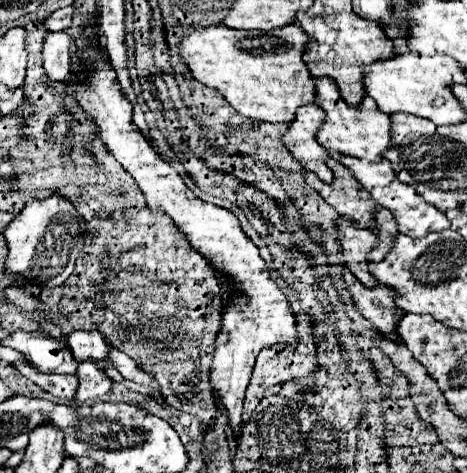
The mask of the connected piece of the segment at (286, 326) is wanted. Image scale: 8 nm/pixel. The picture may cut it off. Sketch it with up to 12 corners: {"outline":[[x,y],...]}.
{"outline":[[98,47],[70,87],[150,209],[172,217],[236,295],[212,361],[240,431],[256,355],[298,321],[238,217],[196,197],[132,125]]}

